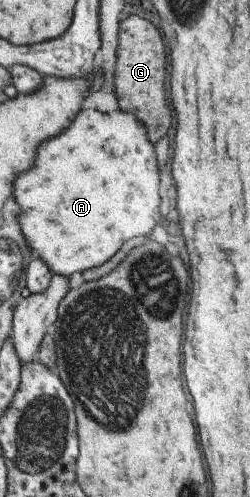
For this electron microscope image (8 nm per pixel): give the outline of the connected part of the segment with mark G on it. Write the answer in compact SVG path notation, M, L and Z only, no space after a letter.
M126 17L118 25L118 47L115 49L114 94L120 111L138 111L144 103L164 101L166 53L156 27L142 17Z

